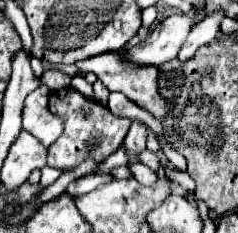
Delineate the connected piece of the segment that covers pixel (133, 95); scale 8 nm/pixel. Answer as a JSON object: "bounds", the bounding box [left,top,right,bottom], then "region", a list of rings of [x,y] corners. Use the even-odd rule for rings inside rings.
{"bounds":[77,52,175,118],"region":[[[107,52],[101,56],[93,56],[89,60],[83,60],[81,64],[77,64],[77,68],[81,68],[83,72],[93,72],[105,88],[109,88],[111,92],[123,92],[129,100],[133,100],[139,108],[145,108],[147,112],[151,112],[155,118],[165,118],[169,116],[169,112],[175,108],[173,102],[165,100],[159,94],[159,86],[157,86],[157,74],[159,68],[125,68],[125,64],[121,64],[121,60],[117,60],[119,52]]]}

